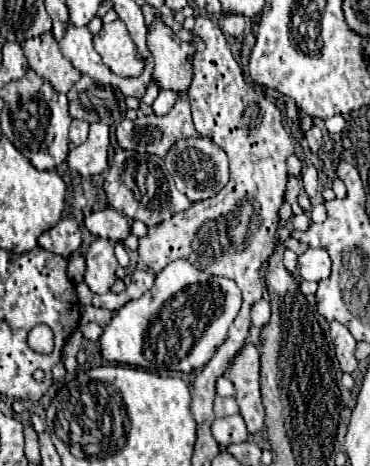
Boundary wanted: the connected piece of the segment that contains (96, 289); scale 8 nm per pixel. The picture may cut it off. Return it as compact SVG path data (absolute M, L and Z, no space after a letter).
M95 239L85 253L85 283L93 293L107 293L115 283L115 269L119 263L113 255L113 247L115 243L111 239Z

